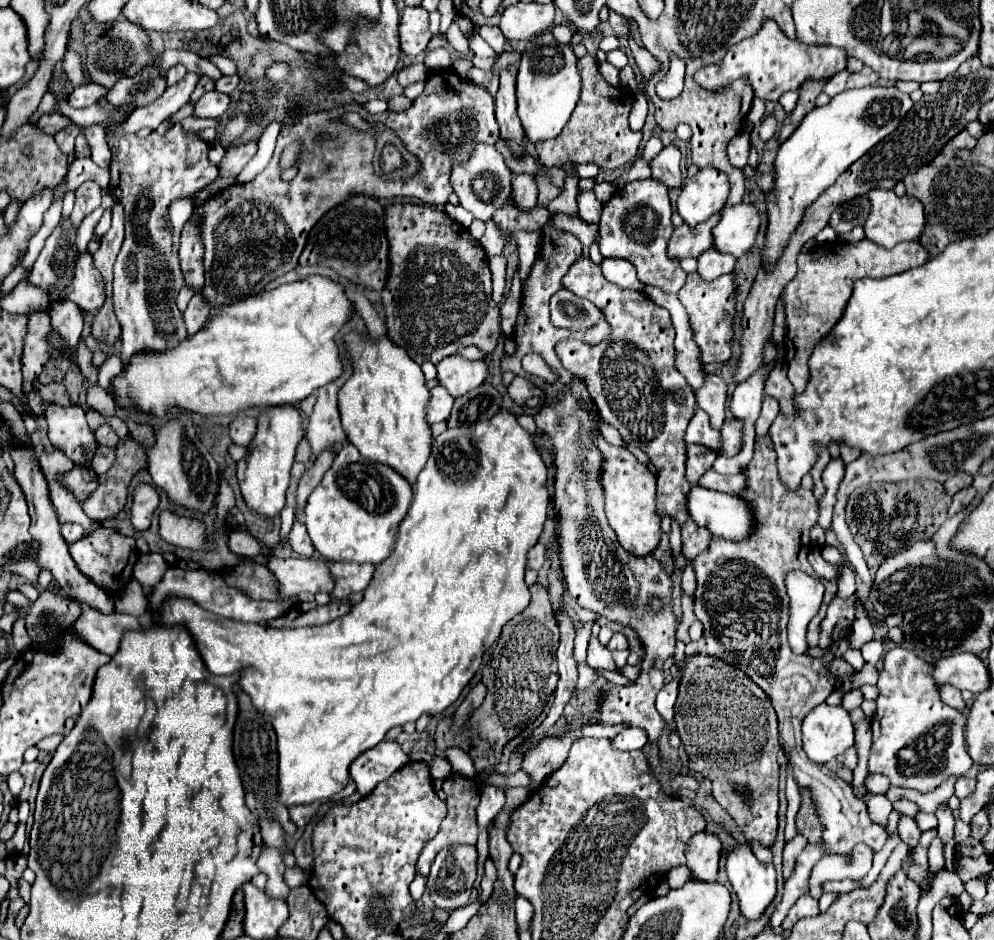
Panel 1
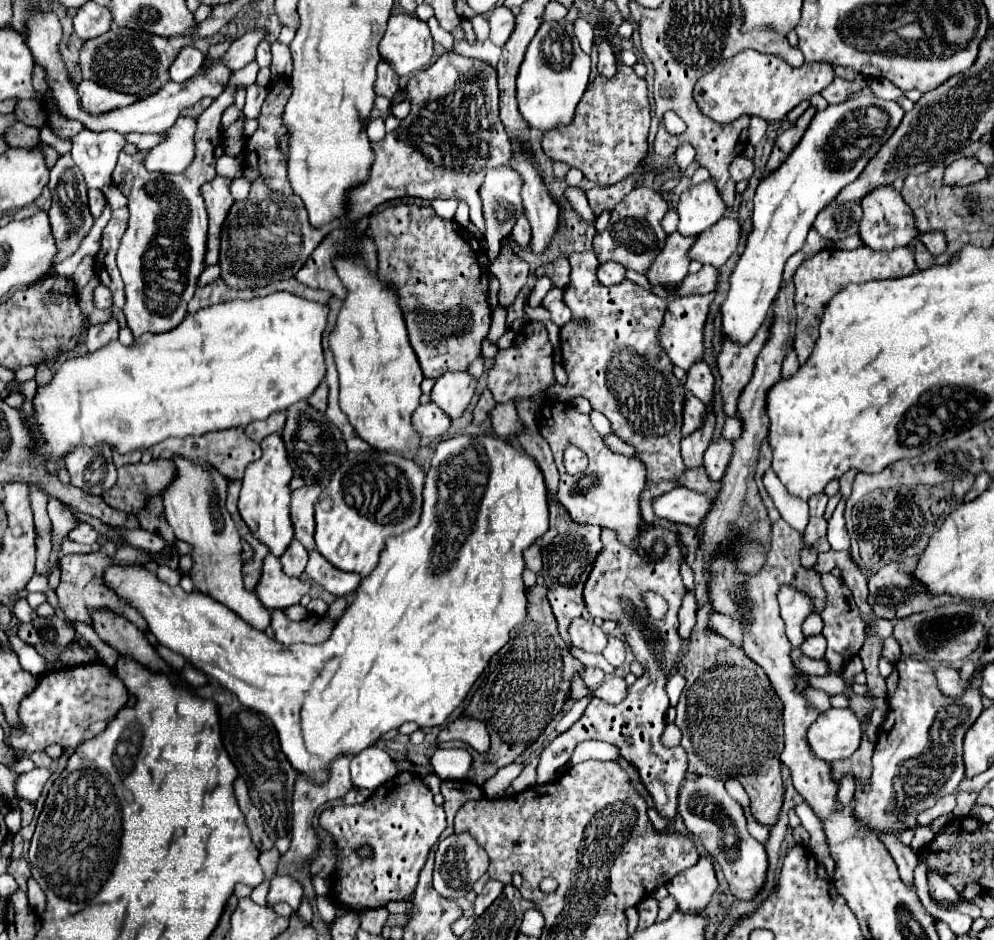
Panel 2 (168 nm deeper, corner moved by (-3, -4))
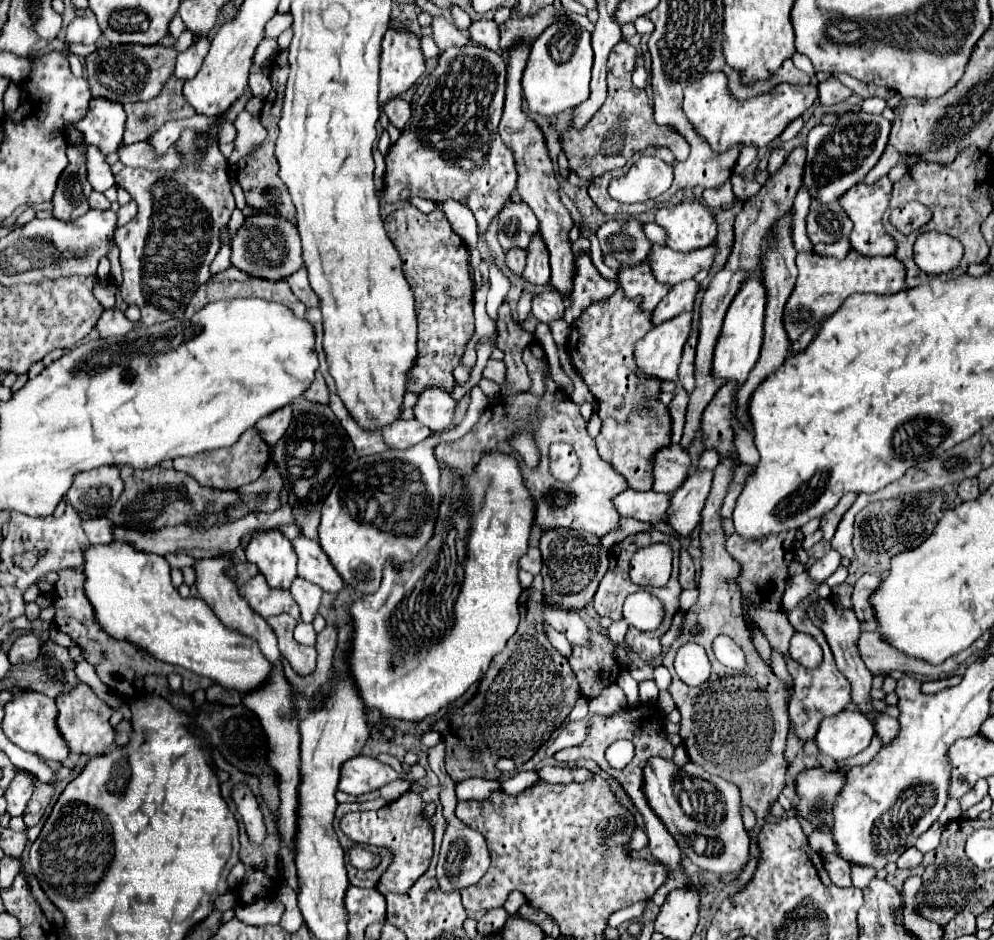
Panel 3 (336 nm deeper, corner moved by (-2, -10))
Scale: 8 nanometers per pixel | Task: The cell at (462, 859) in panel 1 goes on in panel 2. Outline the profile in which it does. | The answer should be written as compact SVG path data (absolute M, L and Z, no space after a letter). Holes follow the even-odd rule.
M453 834L439 842L435 850L435 872L433 872L433 888L447 900L461 900L473 890L473 884L487 872L489 856L487 852L469 836L469 834Z

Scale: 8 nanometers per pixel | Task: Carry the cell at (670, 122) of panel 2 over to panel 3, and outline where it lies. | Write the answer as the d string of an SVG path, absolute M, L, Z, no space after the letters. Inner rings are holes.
M618 42L608 58L608 98L602 104L602 108L594 114L594 118L586 124L584 130L568 128L562 138L562 150L568 156L570 170L578 174L582 180L592 180L596 176L602 176L604 172L612 172L622 168L638 150L644 150L646 146L668 146L676 158L684 160L690 152L686 140L678 136L676 132L659 126L652 118L652 106L644 90L638 90L630 76L636 62L636 48L628 42Z

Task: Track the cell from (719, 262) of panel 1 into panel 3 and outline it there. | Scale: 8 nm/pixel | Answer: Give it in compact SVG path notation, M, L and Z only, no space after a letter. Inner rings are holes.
M686 280L678 286L672 286L672 290L660 300L660 304L652 312L654 326L658 326L658 324L682 314L682 312L690 312L694 306L696 292L698 292L696 280Z

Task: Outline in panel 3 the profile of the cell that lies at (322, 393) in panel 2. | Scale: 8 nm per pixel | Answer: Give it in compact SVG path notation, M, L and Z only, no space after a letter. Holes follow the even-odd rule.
M316 372L316 378L310 384L310 388L304 392L304 396L312 402L328 402L328 388L326 388L326 382L320 372Z

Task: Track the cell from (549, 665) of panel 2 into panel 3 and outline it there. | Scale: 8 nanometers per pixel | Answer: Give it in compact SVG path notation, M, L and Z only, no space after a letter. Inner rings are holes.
M522 590L518 632L510 638L506 648L492 658L476 696L462 708L448 712L454 736L460 738L462 732L462 746L454 746L452 754L446 754L446 770L454 782L472 776L496 780L498 770L494 768L494 762L500 758L510 758L516 766L522 766L552 736L552 732L564 724L580 698L578 682L568 660L544 636L542 600L542 590ZM474 750L480 756L470 756Z

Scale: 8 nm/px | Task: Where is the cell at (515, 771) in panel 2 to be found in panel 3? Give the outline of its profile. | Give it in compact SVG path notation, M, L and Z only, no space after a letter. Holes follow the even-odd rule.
M468 778L456 785L455 793L458 801L485 800L494 790L501 789L498 781L490 781L484 778Z

